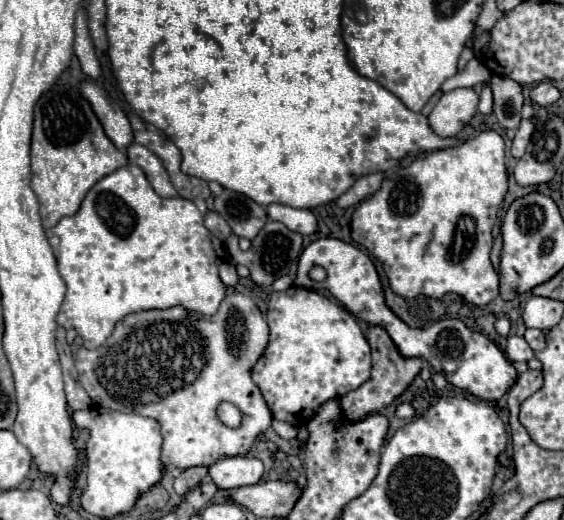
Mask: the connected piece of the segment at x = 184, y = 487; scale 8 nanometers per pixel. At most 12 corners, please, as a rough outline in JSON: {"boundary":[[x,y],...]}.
{"boundary":[[205,466],[187,468],[173,488],[183,496],[207,478]]}

